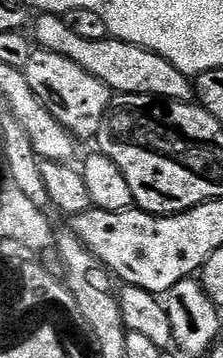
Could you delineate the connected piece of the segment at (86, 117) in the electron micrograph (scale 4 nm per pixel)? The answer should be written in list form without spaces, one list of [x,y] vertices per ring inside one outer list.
[[[36,49],[33,57],[29,57],[29,65],[25,65],[23,70],[25,81],[29,81],[29,89],[37,93],[37,101],[65,125],[65,129],[70,135],[74,135],[76,140],[94,140],[101,129],[101,121],[105,113],[111,107],[113,92],[106,87],[93,73],[85,73],[77,61],[69,61],[69,57],[61,57],[61,53]]]

